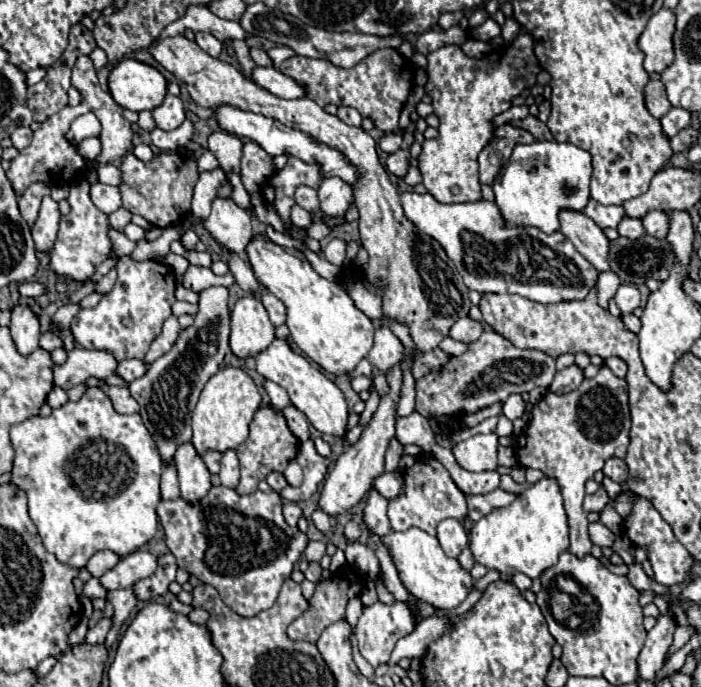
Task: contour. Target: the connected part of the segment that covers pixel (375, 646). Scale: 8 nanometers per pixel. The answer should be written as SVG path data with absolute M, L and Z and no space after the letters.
M377 600L371 606L363 608L363 614L359 616L359 622L355 626L355 638L359 644L359 652L361 656L371 664L371 666L379 666L389 662L391 658L391 648L395 648L397 640L411 634L415 630L417 618L415 614L407 608L407 604L403 602L395 602L395 604L383 604L381 600Z

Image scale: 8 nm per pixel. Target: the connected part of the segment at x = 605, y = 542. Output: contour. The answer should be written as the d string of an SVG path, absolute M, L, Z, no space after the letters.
M593 522L593 524L589 526L589 536L591 536L591 542L593 542L595 546L601 546L601 548L611 546L613 540L615 540L615 534L613 534L607 526L603 526L601 522Z

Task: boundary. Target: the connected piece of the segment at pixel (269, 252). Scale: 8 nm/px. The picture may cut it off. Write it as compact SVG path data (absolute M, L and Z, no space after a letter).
M265 238L251 240L247 256L257 280L283 300L293 342L325 372L335 376L351 374L373 348L375 326L367 316L363 316L363 312L359 312L359 308L355 308L349 294L343 292L337 282L319 276L305 258L289 254Z

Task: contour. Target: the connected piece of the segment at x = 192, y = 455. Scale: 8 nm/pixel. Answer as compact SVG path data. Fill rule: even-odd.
M191 442L179 444L175 452L175 466L179 474L183 500L199 502L203 496L207 496L211 488L211 474Z

